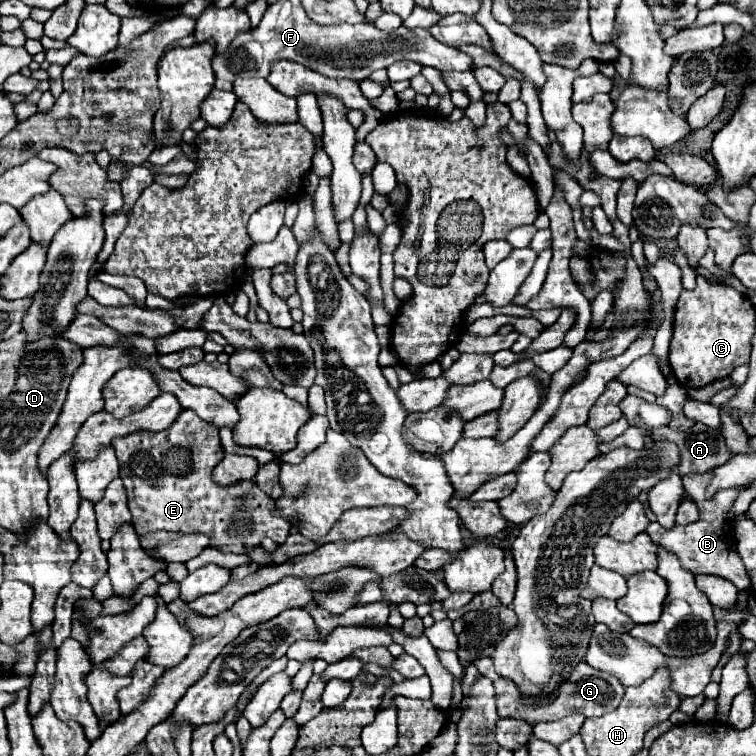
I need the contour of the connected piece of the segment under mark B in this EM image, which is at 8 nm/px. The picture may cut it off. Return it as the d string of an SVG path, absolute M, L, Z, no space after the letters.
M697 473L697 475L683 475L685 493L697 503L699 507L699 519L689 525L675 525L669 531L661 527L657 521L649 523L647 535L653 539L653 543L663 545L665 549L677 553L683 567L691 573L707 573L707 575L719 575L727 581L731 581L739 591L749 589L749 575L745 571L745 565L741 563L741 557L737 555L737 545L733 543L733 535L729 531L729 513L731 507L739 495L739 489L725 489L717 491L711 499L707 499L707 487L709 479L713 479L713 473Z

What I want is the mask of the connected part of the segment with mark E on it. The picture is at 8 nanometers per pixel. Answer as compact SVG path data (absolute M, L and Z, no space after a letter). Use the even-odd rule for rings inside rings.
M185 409L173 425L163 431L135 431L125 437L113 439L113 447L121 467L121 479L127 489L129 509L133 515L133 527L139 535L155 531L175 531L175 533L203 533L211 537L211 545L225 553L253 551L261 545L265 537L275 543L285 543L289 537L291 523L281 517L275 501L265 495L255 481L241 481L235 485L219 485L213 481L213 467L223 459L223 449L219 443L219 429L205 423L197 413Z

